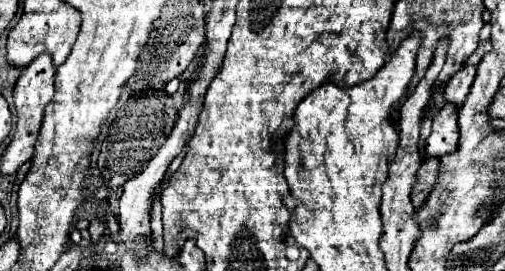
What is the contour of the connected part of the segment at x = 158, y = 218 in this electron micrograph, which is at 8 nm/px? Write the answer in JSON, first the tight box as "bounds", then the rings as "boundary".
{"bounds":[152,194,162,251],"boundary":[[[160,194],[156,197],[152,207],[152,233],[156,237],[156,249],[162,251],[162,207]]]}

